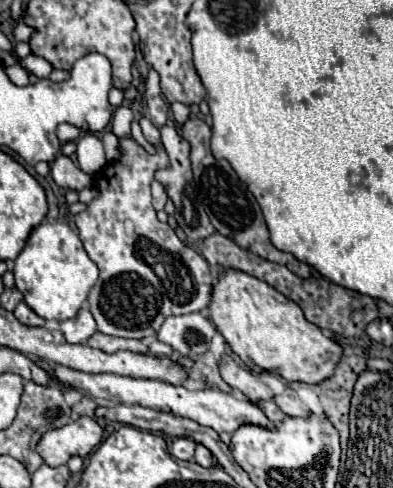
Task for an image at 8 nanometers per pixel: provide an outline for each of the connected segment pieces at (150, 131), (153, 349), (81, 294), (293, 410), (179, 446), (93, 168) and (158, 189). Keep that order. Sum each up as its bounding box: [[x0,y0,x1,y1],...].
[[139,118,161,144],[149,340,173,358],[15,222,99,320],[273,386,309,416],[171,438,195,460],[77,134,107,176],[151,182,167,212]]

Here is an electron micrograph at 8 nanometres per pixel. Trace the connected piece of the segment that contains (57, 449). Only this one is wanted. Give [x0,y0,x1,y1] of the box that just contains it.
[37,416,103,466]

